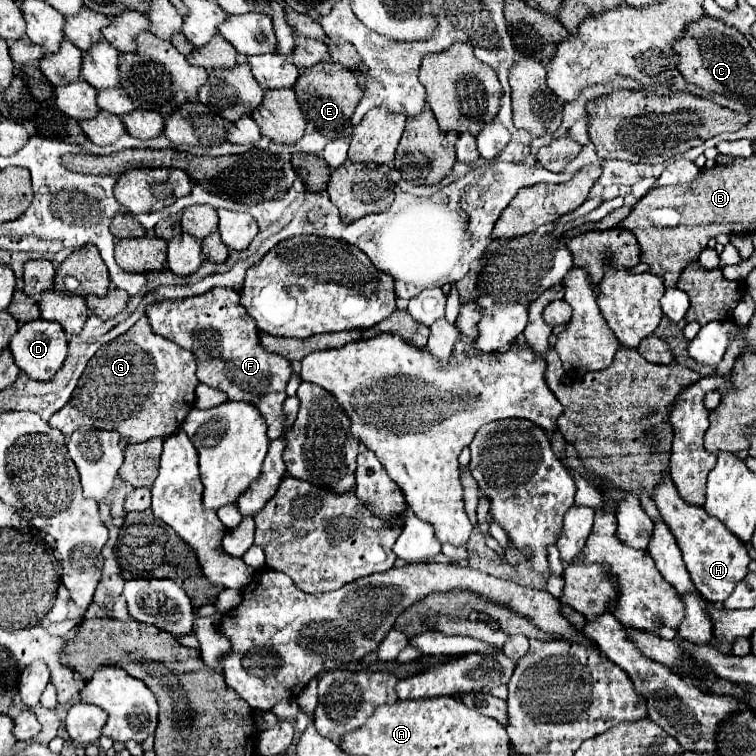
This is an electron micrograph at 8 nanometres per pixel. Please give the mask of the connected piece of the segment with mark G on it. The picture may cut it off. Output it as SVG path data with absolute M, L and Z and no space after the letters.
M141 317L127 333L103 345L93 355L71 401L49 419L49 425L65 437L79 427L117 431L121 435L121 447L155 437L167 439L181 429L193 409L197 385L193 353L155 335L147 317Z

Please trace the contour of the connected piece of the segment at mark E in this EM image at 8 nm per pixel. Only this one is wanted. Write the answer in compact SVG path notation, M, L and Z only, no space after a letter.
M325 61L323 65L303 69L299 75L299 83L295 83L295 93L305 119L319 131L315 135L321 135L327 141L349 137L349 133L353 131L351 115L357 103L363 99L363 91L359 89L357 79L349 69L333 61Z

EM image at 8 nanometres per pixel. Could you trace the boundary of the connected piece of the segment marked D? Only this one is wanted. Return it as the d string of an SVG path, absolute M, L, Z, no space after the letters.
M45 319L29 321L13 335L13 339L9 343L9 351L13 353L13 359L15 359L17 367L23 373L27 373L29 379L51 381L67 359L67 339L65 339L63 327L59 323L45 321Z

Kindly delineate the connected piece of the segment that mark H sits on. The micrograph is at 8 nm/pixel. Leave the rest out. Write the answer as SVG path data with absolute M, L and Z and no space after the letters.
M665 477L661 487L655 489L655 503L657 503L657 509L663 517L663 521L667 523L669 531L673 533L673 537L683 553L683 561L689 569L689 575L691 575L695 587L699 587L699 593L715 605L723 603L731 595L733 587L749 573L747 565L749 565L751 557L749 557L745 545L735 535L731 535L731 531L725 529L723 523L719 523L715 517L707 515L707 511L703 507L687 505L679 497L671 477Z

